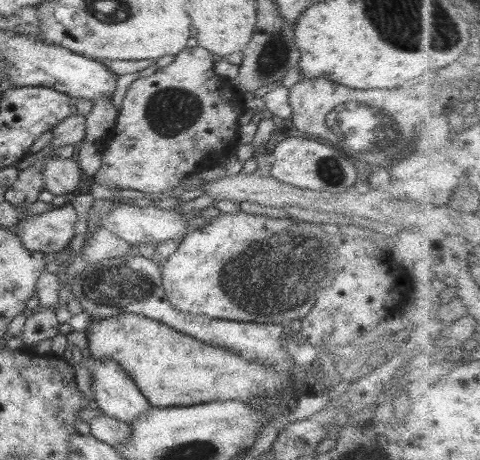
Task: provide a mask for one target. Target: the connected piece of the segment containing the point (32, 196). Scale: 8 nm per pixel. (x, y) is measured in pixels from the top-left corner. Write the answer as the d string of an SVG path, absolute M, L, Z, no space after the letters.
M37 162L26 170L22 170L15 184L12 184L4 193L5 201L24 208L35 202L40 191L44 190L42 170L44 170L42 162Z

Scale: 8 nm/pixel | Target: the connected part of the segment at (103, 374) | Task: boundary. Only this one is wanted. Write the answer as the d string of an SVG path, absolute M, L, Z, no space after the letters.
M111 358L92 360L92 392L98 409L130 424L152 407L128 373Z

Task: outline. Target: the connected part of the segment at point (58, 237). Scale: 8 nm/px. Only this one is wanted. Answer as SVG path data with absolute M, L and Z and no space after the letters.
M65 204L48 212L21 218L18 224L9 229L20 239L24 248L52 257L55 253L62 251L74 238L74 223L76 221L78 221L76 209L74 209L72 204Z

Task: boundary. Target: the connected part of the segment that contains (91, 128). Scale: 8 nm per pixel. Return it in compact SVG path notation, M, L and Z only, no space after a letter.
M102 98L94 104L91 112L85 116L85 137L83 142L96 142L114 128L118 111L112 104L113 98Z

